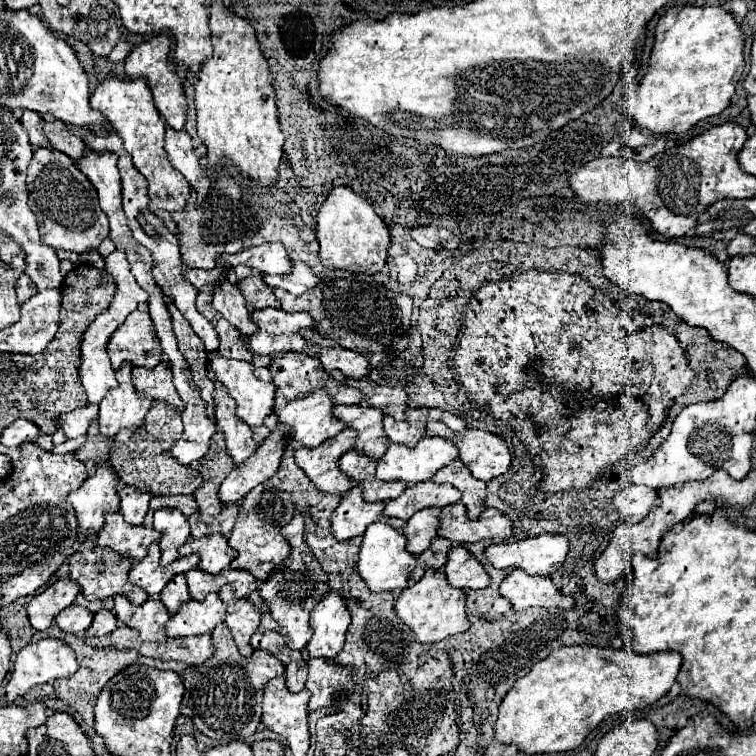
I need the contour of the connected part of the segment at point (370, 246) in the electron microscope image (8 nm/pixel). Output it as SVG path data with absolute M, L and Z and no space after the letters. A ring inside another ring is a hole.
M334 187L318 209L316 239L320 243L320 259L324 267L366 275L382 271L390 245L390 233L380 215L376 215L372 205L368 205L366 199L362 199L350 187Z

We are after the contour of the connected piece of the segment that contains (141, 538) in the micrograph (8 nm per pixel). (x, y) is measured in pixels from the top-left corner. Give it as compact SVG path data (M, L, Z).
M112 513L106 515L104 531L98 535L96 543L138 563L148 553L148 545L154 541L158 541L158 533L154 533L154 529L146 529L142 525L134 527L126 523L120 513Z

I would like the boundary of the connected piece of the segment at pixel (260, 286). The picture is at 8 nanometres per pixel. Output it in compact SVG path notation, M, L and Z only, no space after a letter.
M250 275L250 277L238 281L238 289L244 296L246 307L250 313L254 309L280 308L273 290L262 281L260 275Z

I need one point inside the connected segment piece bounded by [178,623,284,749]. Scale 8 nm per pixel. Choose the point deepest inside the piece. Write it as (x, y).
(222, 703)

